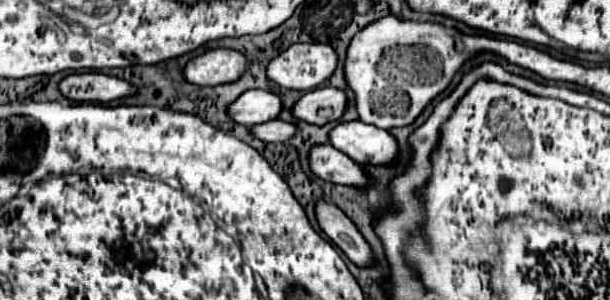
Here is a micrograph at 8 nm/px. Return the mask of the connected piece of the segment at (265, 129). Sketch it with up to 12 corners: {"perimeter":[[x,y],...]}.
{"perimeter":[[292,123],[252,125],[250,133],[264,143],[284,143],[296,133]]}

